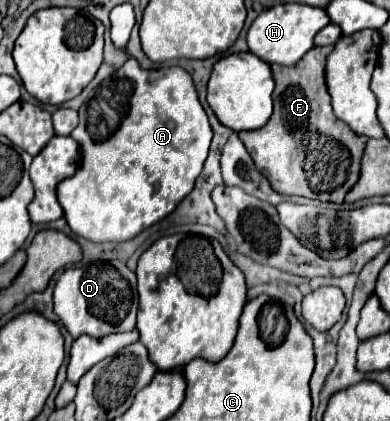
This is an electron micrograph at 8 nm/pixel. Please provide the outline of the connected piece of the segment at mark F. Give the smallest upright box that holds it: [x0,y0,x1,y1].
[239,47,367,203]

